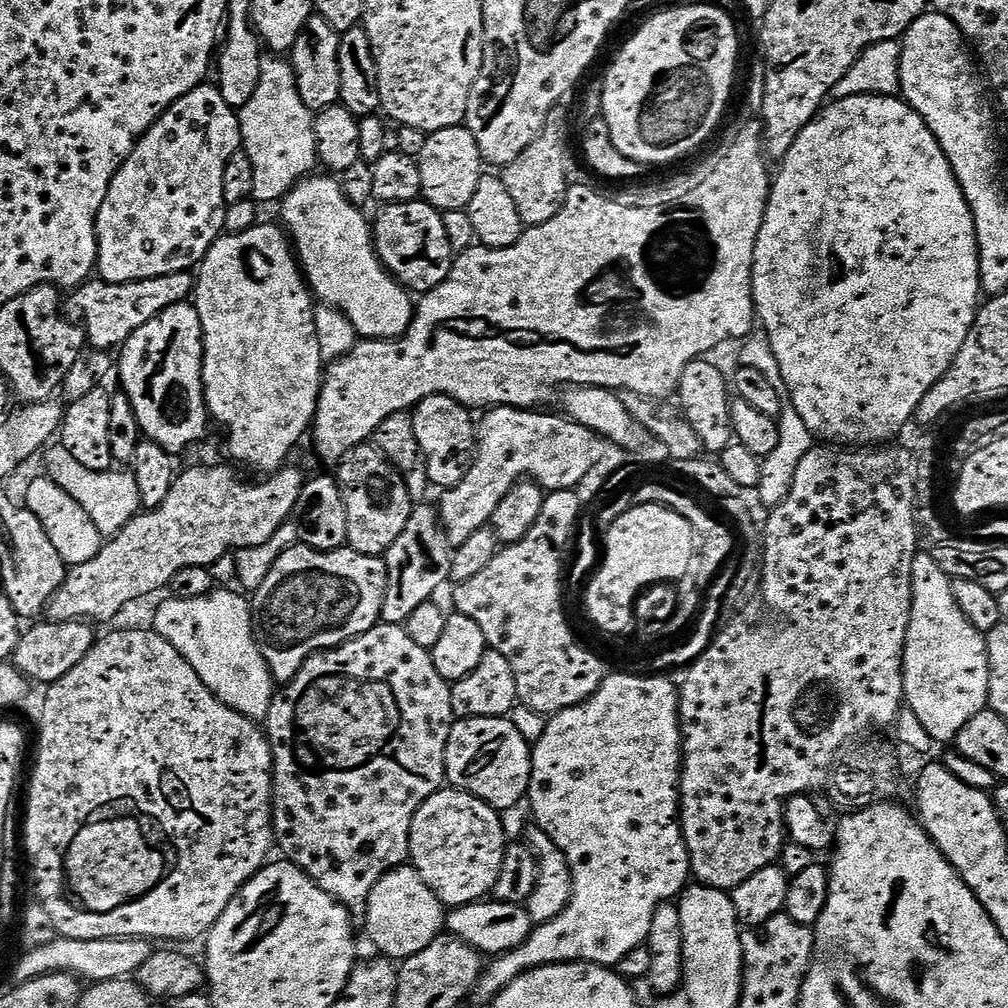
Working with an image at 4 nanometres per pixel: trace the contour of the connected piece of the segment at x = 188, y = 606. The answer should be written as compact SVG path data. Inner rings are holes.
M213 590L202 598L167 598L156 608L154 631L190 662L194 674L222 703L246 718L264 722L274 703L272 671L256 641L249 597L228 591L232 590Z

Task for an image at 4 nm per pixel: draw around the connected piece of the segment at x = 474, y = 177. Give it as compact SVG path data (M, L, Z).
M467 126L429 132L418 163L422 174L422 197L443 213L467 209L470 198L474 198L474 190L478 190L478 182L486 175L480 147Z

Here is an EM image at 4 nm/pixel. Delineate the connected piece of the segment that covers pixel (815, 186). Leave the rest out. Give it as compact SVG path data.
M899 95L895 96L851 96L841 100L832 100L811 120L807 126L798 134L794 146L785 154L782 163L779 165L780 173L775 173L772 181L772 192L768 195L766 214L762 222L762 230L758 230L758 242L754 246L754 266L752 267L752 297L756 303L756 314L762 331L768 336L768 347L770 355L776 361L776 372L782 381L783 391L790 401L790 407L806 422L813 437L822 439L832 446L847 446L852 450L864 450L869 446L884 446L892 440L908 423L913 423L918 406L922 398L937 384L946 374L946 370L952 367L958 350L962 350L962 342L966 342L966 334L970 334L972 323L976 320L977 311L982 303L982 289L980 287L980 251L978 250L978 238L974 230L974 218L970 214L970 206L960 189L960 181L954 178L954 170L942 150L942 146L934 138L934 134L926 126L926 122L915 110L910 107L907 100Z

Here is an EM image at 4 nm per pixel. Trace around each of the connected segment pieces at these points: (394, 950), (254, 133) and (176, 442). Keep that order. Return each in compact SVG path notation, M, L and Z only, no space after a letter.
M411 866L391 868L370 890L362 917L364 928L381 957L393 962L409 960L414 954L426 950L445 931L446 909L439 898L422 882L422 874Z
M268 54L261 59L258 90L254 90L250 102L246 102L246 106L239 109L238 115L240 117L242 152L250 162L250 166L254 166L254 174L250 185L251 199L255 200L257 205L260 206L272 203L275 205L277 202L283 201L292 187L305 179L315 169L312 167L317 167L318 164L316 159L316 135L314 134L314 113L305 106L298 94L296 75L287 59L276 54Z
M195 303L166 306L146 326L138 326L119 349L119 372L123 395L134 406L134 418L147 439L179 454L203 438L210 417L204 401L204 331Z

